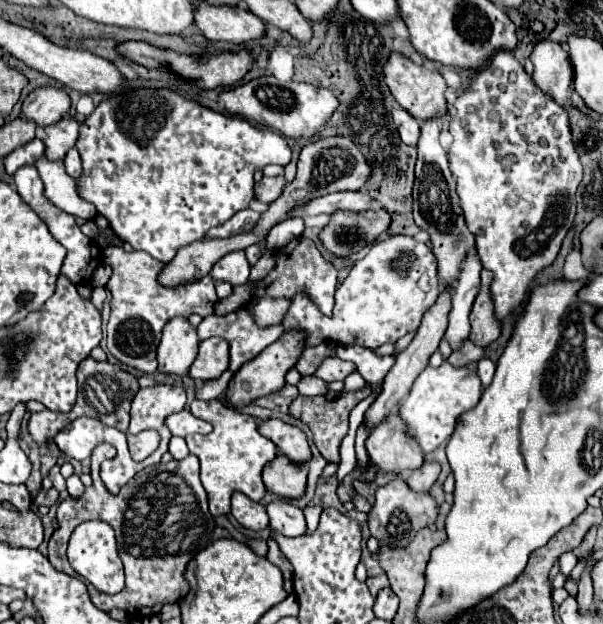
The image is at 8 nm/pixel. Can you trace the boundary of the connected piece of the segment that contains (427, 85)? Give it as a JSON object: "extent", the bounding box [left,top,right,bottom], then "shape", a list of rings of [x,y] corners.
{"extent":[382,52,448,122],"shape":[[[392,52],[392,54],[388,54],[386,64],[382,66],[382,76],[384,76],[384,82],[390,88],[392,96],[396,98],[396,102],[404,110],[408,110],[416,120],[424,122],[426,118],[432,118],[432,116],[446,112],[446,108],[448,108],[446,98],[444,98],[446,82],[438,70],[428,70],[426,66],[418,66],[412,60],[408,60],[406,56]]]}

